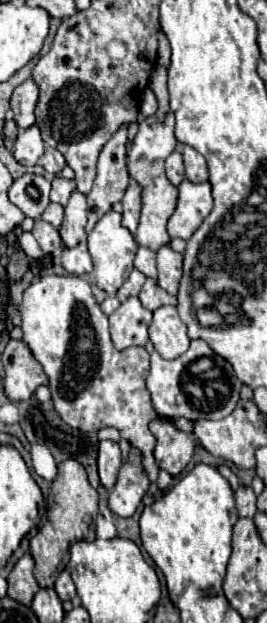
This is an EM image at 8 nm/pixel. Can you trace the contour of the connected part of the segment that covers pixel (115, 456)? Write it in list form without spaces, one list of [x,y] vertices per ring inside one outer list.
[[[102,440],[100,450],[98,450],[98,472],[100,472],[100,480],[106,490],[114,486],[120,466],[122,466],[120,446],[112,440]]]

